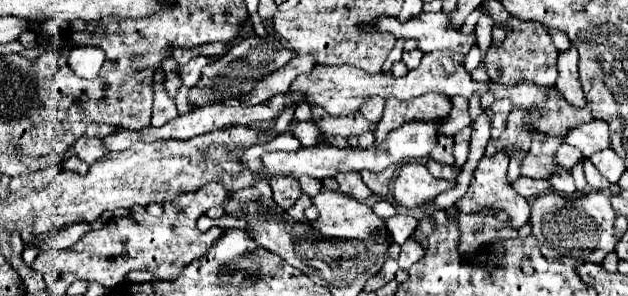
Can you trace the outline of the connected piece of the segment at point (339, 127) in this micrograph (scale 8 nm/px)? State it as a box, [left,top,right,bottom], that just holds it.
[313,107,377,137]

